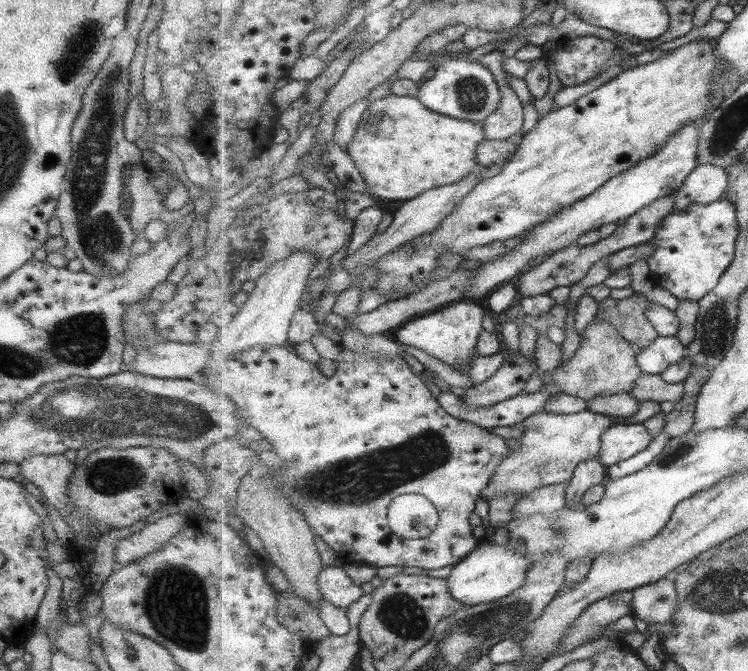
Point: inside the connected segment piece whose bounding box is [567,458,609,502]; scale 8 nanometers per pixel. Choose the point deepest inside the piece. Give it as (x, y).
(591, 473)

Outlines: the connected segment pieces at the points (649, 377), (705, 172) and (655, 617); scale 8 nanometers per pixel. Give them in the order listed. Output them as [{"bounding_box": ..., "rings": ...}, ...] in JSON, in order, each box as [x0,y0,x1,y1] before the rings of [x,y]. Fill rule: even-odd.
[{"bounding_box":[632,374,686,404],"rings":[[[647,374],[637,382],[632,396],[636,400],[671,402],[676,404],[686,395],[686,383],[670,384],[663,379],[661,374]]]},{"bounding_box":[672,164,731,213],"rings":[[[712,164],[698,165],[676,192],[676,204],[672,213],[687,210],[695,204],[712,204],[729,195],[731,174],[728,169]]]},{"bounding_box":[633,577,679,623],"rings":[[[675,577],[644,585],[635,591],[633,615],[650,623],[670,623],[678,610],[679,592]]]}]

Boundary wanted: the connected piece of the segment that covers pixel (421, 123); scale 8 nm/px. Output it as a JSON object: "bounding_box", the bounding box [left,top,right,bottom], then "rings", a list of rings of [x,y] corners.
{"bounding_box":[348,94,486,202],"rings":[[[389,94],[378,98],[365,112],[348,152],[362,170],[371,194],[384,200],[408,202],[427,190],[450,186],[478,172],[482,168],[479,147],[486,139],[483,122],[434,112],[419,97]]]}

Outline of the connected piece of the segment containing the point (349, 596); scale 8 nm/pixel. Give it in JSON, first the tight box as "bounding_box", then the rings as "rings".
{"bounding_box":[321,565,364,608],"rings":[[[328,565],[322,571],[321,587],[325,598],[338,608],[349,608],[364,596],[364,586],[354,583],[343,565]]]}

